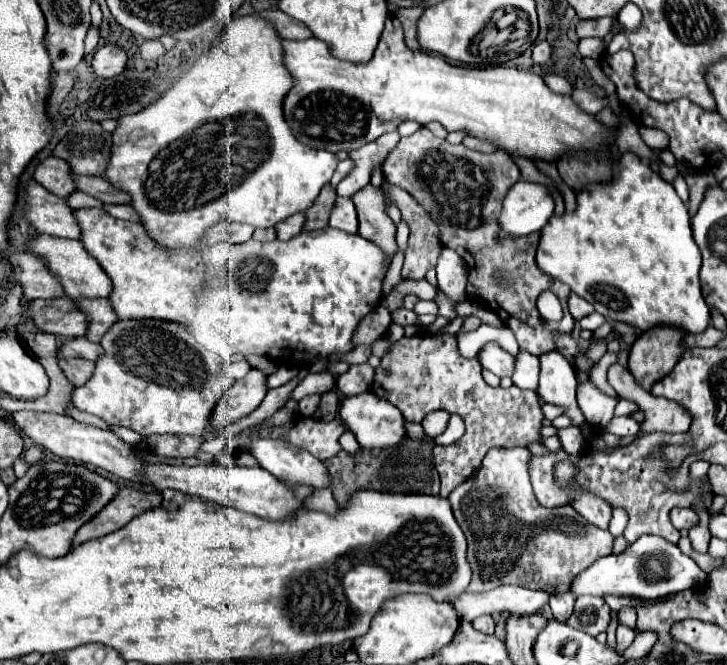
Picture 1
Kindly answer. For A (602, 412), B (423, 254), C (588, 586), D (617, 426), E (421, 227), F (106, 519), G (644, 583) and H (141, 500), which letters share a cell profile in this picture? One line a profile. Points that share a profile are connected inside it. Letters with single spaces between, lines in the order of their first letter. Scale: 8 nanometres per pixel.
A
B E
C G
D
F H

